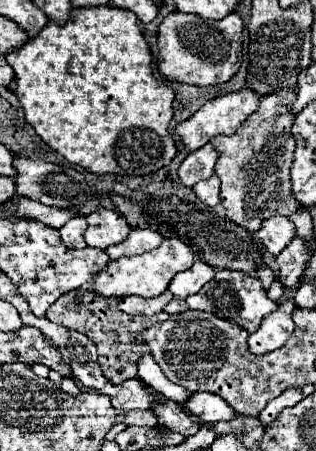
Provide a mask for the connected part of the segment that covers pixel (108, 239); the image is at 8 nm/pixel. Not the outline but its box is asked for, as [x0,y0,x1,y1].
[85,208,131,248]

